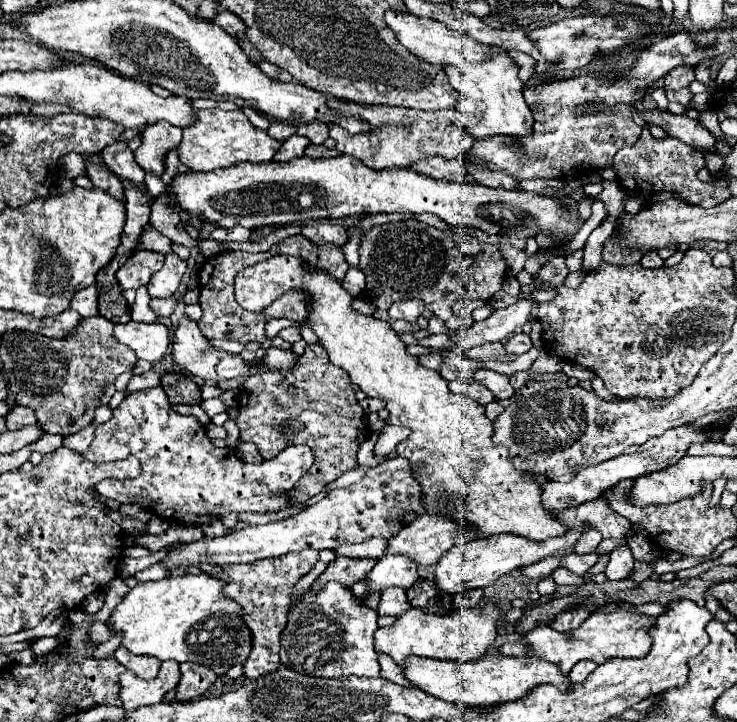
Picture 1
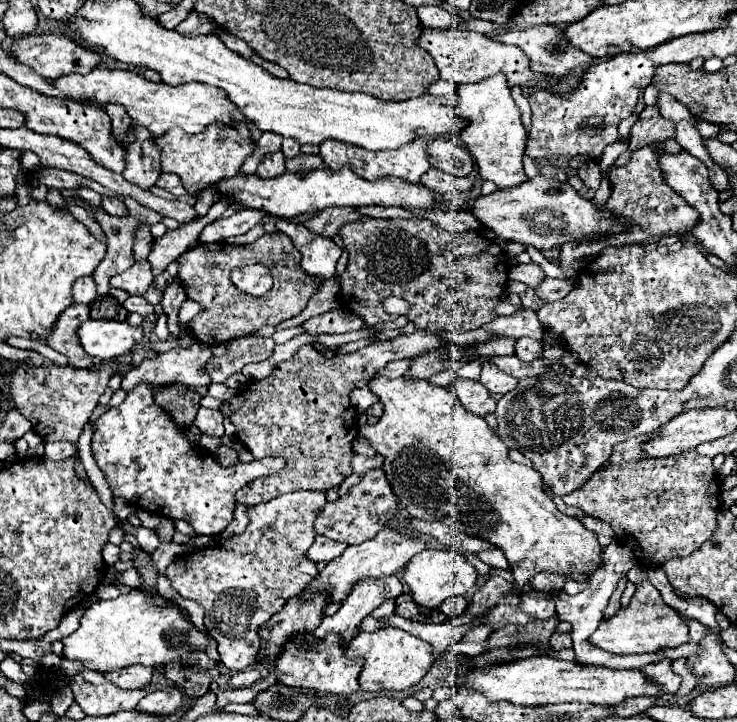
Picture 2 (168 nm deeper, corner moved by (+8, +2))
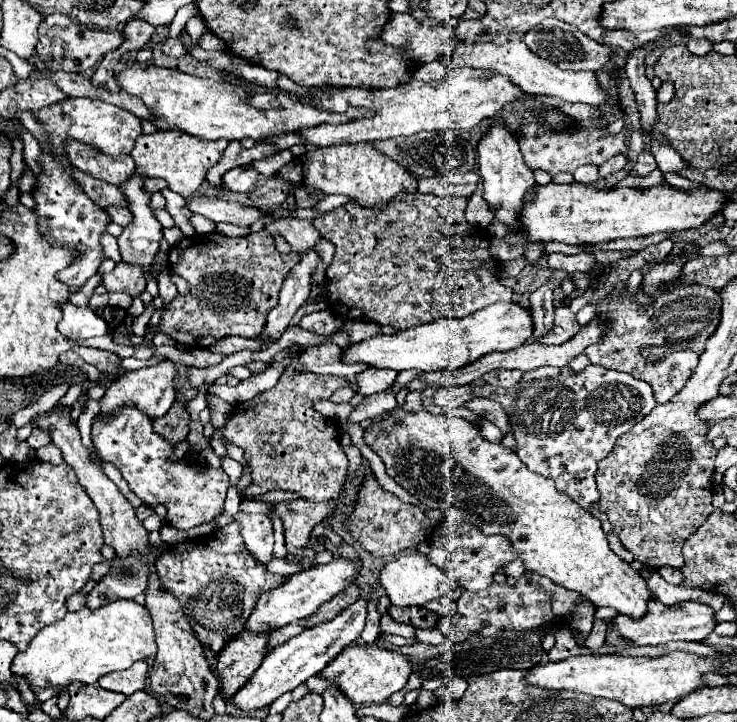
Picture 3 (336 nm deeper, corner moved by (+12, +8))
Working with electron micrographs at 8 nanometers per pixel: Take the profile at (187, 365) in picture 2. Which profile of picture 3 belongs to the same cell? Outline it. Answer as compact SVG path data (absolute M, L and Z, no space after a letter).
M164 360L164 362L160 362L158 366L152 366L152 368L124 372L116 382L112 382L106 388L106 394L100 398L100 412L98 412L98 416L110 420L116 414L116 410L122 408L122 406L134 406L136 410L144 412L148 418L164 416L170 410L172 402L176 400L176 390L172 386L174 374L176 374L174 362L168 362L168 360Z

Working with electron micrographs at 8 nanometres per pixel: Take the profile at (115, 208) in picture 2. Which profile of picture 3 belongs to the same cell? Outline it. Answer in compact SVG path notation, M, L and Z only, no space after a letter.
M112 206L112 208L108 208L108 214L110 214L112 222L116 222L122 228L126 228L132 222L132 212L128 208L116 208L116 206Z

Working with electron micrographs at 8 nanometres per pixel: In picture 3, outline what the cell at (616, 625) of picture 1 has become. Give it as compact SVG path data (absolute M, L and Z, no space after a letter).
M650 600L648 604L648 612L646 616L642 616L640 620L634 620L630 616L616 616L614 618L614 628L618 628L618 632L632 640L638 646L658 646L670 640L692 640L692 642L702 642L704 638L708 638L714 632L714 626L718 624L716 620L716 612L700 602L680 602L674 606L666 606L658 600Z

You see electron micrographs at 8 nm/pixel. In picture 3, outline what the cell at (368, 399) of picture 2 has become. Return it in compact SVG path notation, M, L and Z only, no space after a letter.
M368 368L368 370L364 370L364 372L360 372L356 376L358 392L364 394L364 396L384 392L384 390L388 390L394 384L394 378L396 378L396 372L392 372L392 370Z

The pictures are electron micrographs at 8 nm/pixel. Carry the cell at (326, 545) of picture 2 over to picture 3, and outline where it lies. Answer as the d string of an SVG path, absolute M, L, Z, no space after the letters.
M274 558L270 564L268 564L268 570L272 574L280 574L280 576L292 576L294 572L300 572L300 566L298 564L290 564L286 560L278 560Z

